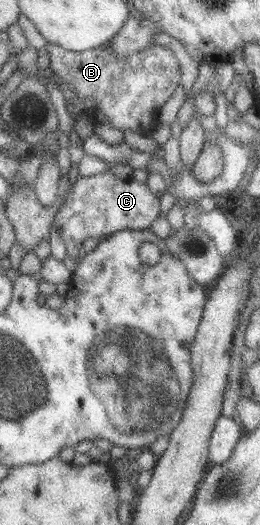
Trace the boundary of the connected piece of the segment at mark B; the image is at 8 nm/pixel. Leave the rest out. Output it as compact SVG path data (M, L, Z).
M150 43L136 54L120 56L106 50L94 48L81 52L71 52L61 47L46 44L50 68L66 76L69 89L76 95L76 102L92 99L91 109L104 119L104 124L112 129L147 135L155 125L158 107L172 95L177 87L180 73L176 58L168 48Z

